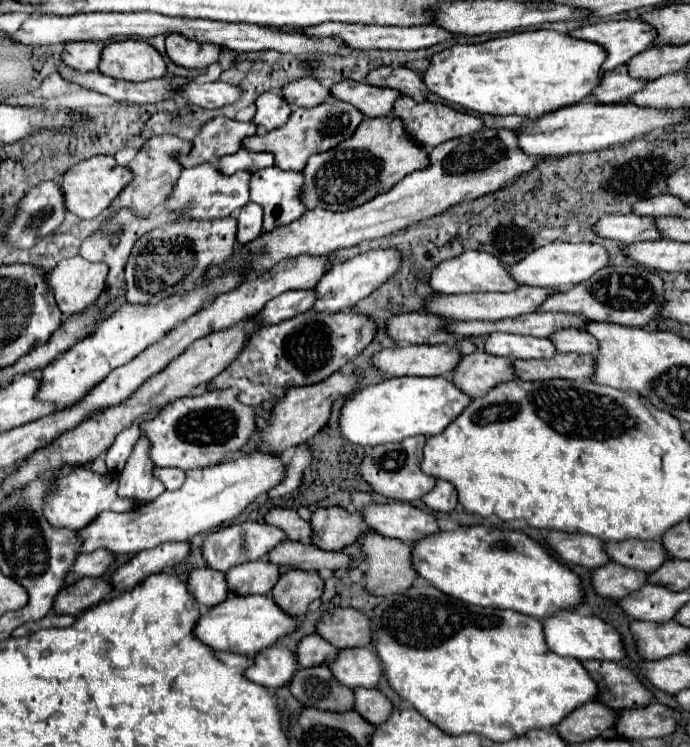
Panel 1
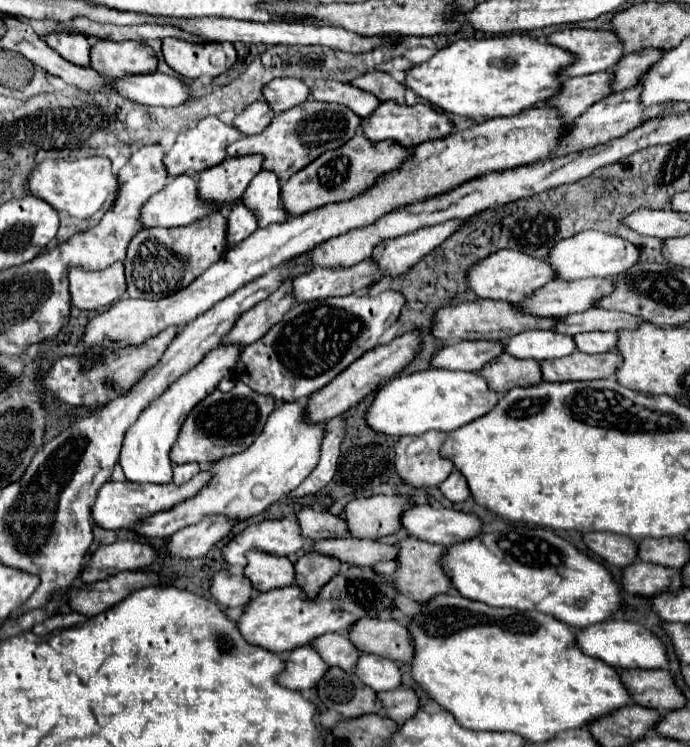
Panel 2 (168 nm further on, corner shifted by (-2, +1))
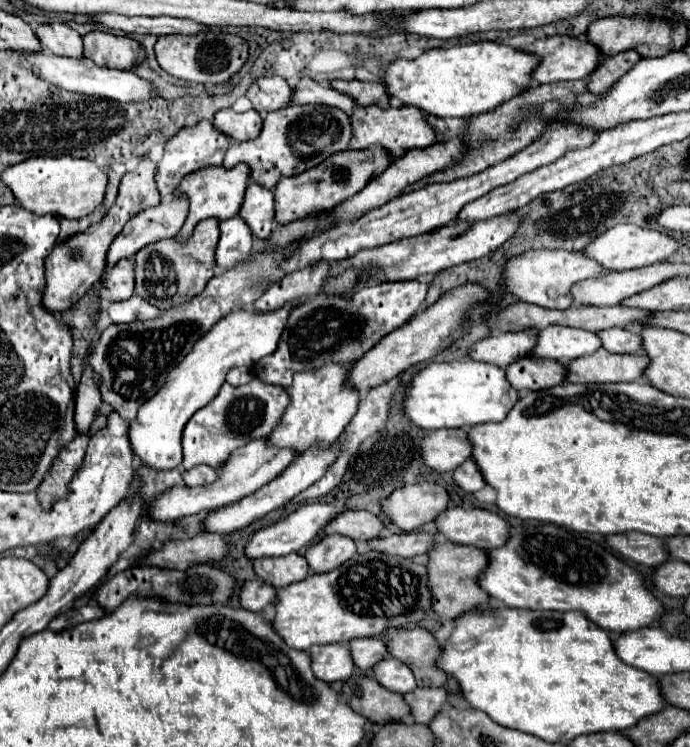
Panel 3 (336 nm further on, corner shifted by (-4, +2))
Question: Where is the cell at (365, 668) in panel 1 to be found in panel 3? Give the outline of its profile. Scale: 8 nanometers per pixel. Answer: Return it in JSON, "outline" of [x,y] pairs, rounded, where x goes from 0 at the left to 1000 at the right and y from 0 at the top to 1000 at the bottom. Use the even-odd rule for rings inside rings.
{"outline":[[[561,880],[552,888],[546,888],[546,893],[541,893],[541,906],[552,917],[558,917],[564,925],[581,928],[581,930],[593,928],[604,920],[596,896],[570,880]]]}

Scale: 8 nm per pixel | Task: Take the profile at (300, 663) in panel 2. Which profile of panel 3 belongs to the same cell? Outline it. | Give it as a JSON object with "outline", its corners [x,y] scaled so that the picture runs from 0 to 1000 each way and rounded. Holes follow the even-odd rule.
{"outline":[[[483,861],[483,863],[459,863],[448,869],[454,904],[471,914],[497,912],[512,901],[512,885],[506,880],[503,861]]]}

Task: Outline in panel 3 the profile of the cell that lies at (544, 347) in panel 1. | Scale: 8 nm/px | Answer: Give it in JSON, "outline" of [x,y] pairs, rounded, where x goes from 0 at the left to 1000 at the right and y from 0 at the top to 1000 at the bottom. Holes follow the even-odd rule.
{"outline":[[[799,435],[778,446],[778,459],[770,470],[772,478],[804,481],[810,486],[825,486],[825,481],[836,481],[854,475],[871,465],[871,456],[862,446],[830,438]]]}

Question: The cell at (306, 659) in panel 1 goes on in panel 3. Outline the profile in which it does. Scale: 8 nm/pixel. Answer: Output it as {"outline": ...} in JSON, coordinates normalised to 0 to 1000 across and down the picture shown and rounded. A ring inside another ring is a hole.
{"outline":[[[529,853],[529,855],[512,855],[506,861],[506,874],[520,896],[538,896],[546,885],[561,880],[561,866],[546,853]]]}

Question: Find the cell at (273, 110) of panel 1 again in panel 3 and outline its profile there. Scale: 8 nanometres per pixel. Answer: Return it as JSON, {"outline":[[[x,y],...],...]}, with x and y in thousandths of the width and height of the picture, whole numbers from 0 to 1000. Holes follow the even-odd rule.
{"outline":[[[323,146],[312,154],[309,167],[341,189],[361,189],[375,181],[381,159],[367,146],[361,146],[355,151],[341,151],[338,146]]]}

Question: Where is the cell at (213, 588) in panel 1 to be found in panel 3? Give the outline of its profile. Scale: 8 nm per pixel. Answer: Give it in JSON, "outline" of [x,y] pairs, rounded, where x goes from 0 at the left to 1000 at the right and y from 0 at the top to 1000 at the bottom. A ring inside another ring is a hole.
{"outline":[[[378,775],[355,778],[346,791],[346,807],[358,818],[381,818],[387,810],[399,805],[399,788],[387,780],[378,780]]]}

